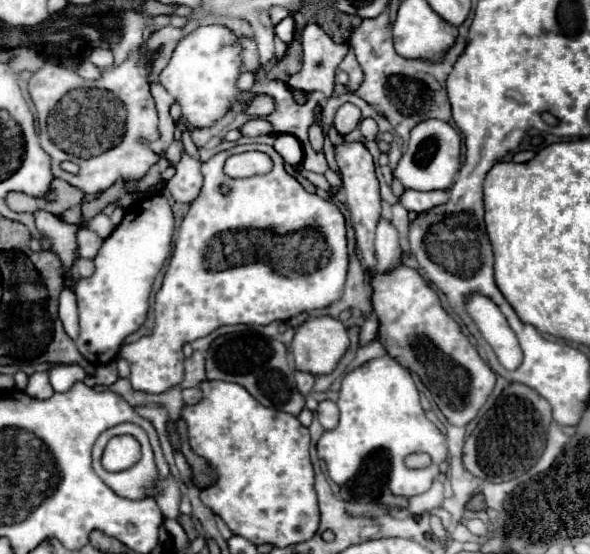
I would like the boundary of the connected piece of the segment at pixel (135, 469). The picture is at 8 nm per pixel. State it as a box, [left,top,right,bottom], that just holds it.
[92,423,180,518]

